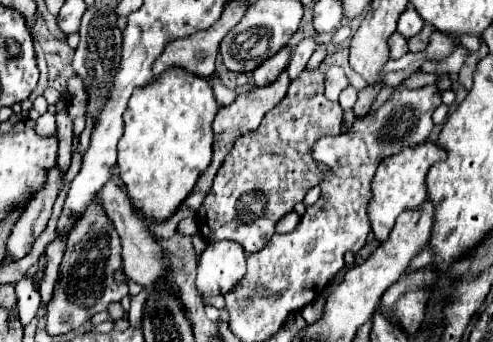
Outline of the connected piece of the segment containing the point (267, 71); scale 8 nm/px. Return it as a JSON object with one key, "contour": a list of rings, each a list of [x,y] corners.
{"contour":[[[285,48],[281,54],[275,54],[269,58],[269,62],[261,64],[257,70],[253,70],[253,82],[255,86],[269,86],[289,64],[289,50]]]}

